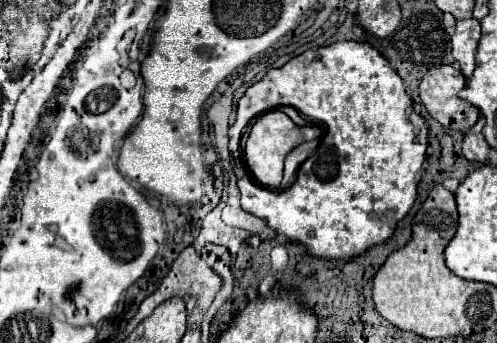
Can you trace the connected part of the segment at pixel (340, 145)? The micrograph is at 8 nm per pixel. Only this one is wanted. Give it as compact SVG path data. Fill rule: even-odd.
M343 40L317 50L307 50L281 68L269 70L263 80L249 86L237 106L237 120L229 128L229 150L235 158L235 176L241 190L243 210L265 218L271 228L289 240L301 242L307 250L321 258L351 258L393 236L397 222L411 210L417 198L417 182L427 150L427 126L415 114L413 102L405 92L401 76L391 68L389 60L367 42ZM277 106L295 106L299 112L325 124L325 134L313 156L309 156L297 172L297 180L287 190L269 190L251 178L241 162L239 140L243 128L259 114Z

